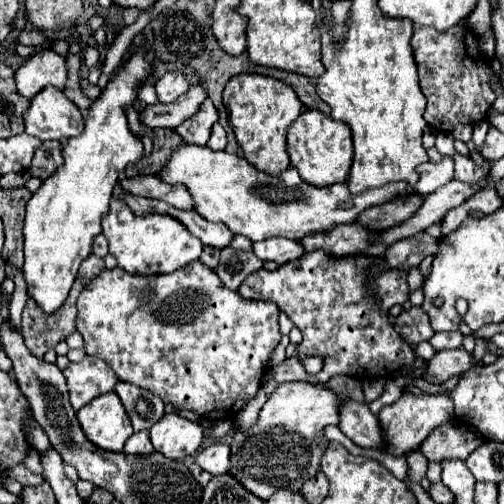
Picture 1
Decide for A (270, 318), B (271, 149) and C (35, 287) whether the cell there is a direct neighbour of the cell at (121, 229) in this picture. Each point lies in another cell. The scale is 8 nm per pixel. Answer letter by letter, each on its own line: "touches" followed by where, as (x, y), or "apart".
A: touches (155, 274)
B: apart
C: touches (106, 214)

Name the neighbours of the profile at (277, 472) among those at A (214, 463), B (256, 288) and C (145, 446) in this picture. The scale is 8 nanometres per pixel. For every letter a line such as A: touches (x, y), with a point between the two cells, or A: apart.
A: touches (229, 456)
B: touches (269, 397)
C: apart

